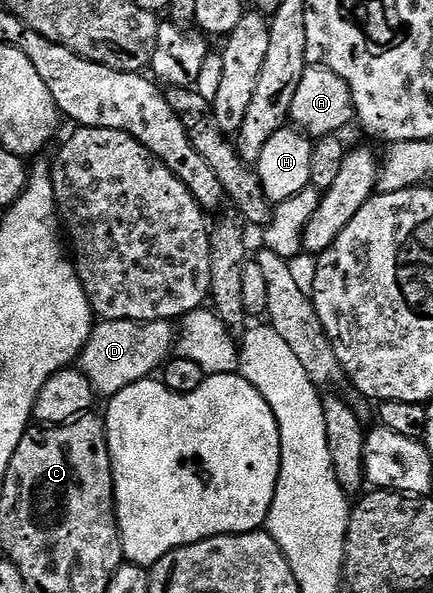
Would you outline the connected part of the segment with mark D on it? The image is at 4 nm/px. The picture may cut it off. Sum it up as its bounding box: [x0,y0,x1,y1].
[79,320,175,398]

